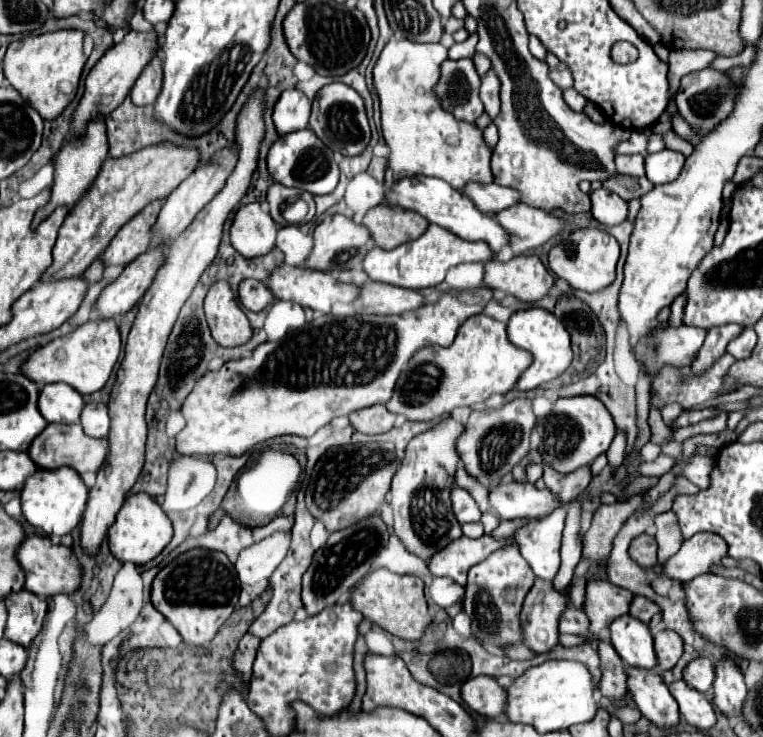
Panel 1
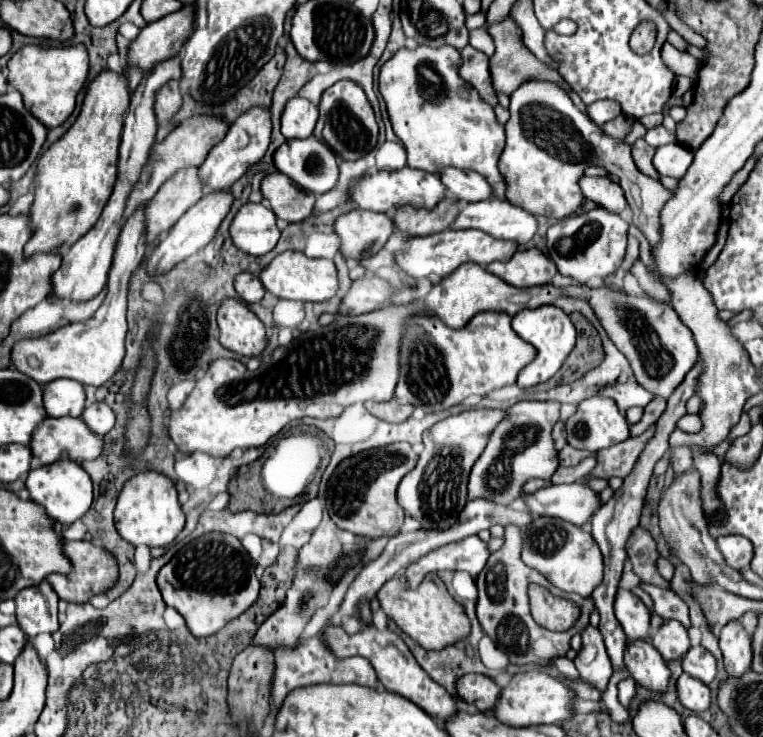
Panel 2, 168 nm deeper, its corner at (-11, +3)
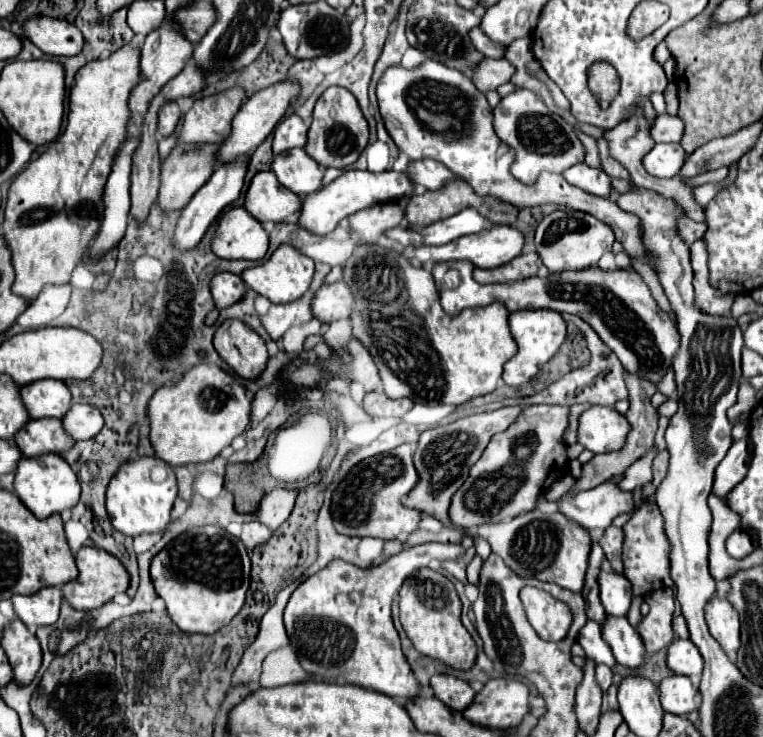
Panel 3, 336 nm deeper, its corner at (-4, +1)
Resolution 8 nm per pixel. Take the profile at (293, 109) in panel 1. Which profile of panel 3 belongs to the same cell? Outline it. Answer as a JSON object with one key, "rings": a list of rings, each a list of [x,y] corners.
{"rings":[[[291,114],[283,118],[273,132],[273,154],[281,154],[291,148],[303,148],[305,142],[307,142],[307,124],[297,114]]]}

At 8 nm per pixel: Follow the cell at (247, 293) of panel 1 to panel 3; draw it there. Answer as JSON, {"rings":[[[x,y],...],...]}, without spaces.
{"rings":[[[219,272],[211,280],[211,294],[215,300],[215,306],[227,308],[235,302],[239,302],[245,294],[245,282],[241,276],[231,274],[231,272]]]}

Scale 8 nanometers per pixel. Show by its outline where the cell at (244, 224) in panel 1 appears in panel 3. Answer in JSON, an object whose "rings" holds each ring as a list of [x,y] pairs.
{"rings":[[[229,208],[219,218],[211,250],[225,260],[261,260],[267,252],[269,238],[245,208]]]}

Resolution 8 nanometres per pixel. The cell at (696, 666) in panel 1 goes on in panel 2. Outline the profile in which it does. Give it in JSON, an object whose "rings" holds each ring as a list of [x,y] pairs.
{"rings":[[[702,646],[690,648],[686,652],[682,658],[682,668],[686,674],[702,680],[704,684],[710,684],[716,678],[716,658]]]}

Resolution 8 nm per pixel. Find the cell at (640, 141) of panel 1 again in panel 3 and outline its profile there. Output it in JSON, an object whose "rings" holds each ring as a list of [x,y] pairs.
{"rings":[[[661,114],[657,116],[651,134],[655,142],[679,142],[683,138],[683,120],[679,116]]]}

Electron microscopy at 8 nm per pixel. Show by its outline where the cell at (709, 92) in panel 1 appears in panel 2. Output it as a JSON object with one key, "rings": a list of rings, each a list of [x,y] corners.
{"rings":[[[664,44],[662,46],[662,60],[666,62],[666,66],[680,76],[688,76],[692,82],[698,80],[698,72],[700,72],[700,62],[696,58],[692,58],[686,52],[680,52],[678,48],[674,48],[672,44]]]}

